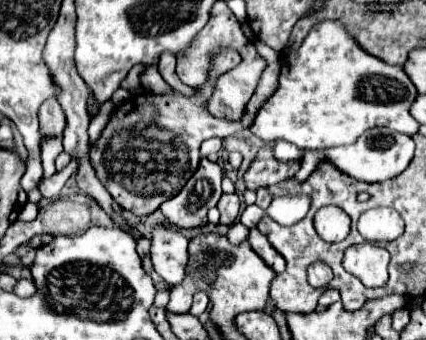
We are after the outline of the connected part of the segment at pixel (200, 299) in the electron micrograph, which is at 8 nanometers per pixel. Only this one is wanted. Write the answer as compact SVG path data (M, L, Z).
M196 293L194 295L194 305L192 305L192 309L190 309L190 313L192 315L196 315L196 317L200 317L204 311L206 311L206 307L209 305L209 298L204 295L204 293Z

